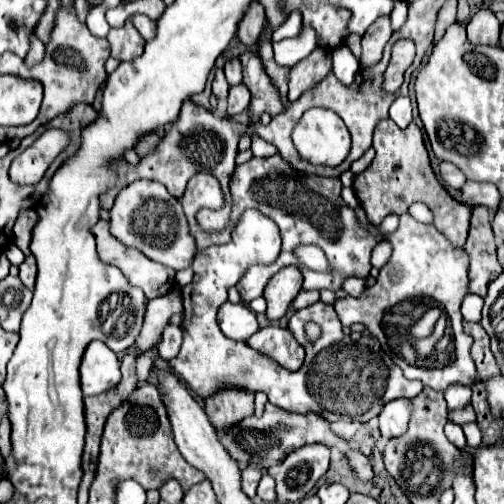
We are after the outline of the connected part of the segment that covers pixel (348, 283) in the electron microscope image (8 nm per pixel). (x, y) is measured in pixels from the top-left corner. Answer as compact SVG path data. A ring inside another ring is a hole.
M346 278L346 280L342 282L342 290L344 290L346 294L350 294L350 296L360 296L364 288L366 288L366 286L364 286L364 280L362 280L362 278Z

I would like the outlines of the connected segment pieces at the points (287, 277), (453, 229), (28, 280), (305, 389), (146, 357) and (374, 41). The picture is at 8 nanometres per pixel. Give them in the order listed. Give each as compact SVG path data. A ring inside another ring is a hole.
M286 266L276 276L272 276L270 284L264 290L266 298L266 318L268 320L280 320L296 294L302 290L302 272L298 266Z
M382 120L374 130L374 150L376 156L362 174L354 178L354 190L356 196L366 210L368 220L374 226L380 226L380 222L388 214L404 214L410 204L422 202L426 204L434 214L434 226L454 244L464 246L468 236L468 222L472 208L466 204L456 202L438 182L436 174L432 172L428 150L424 146L424 138L420 128L411 122L406 130L400 130L394 122Z
M26 256L26 260L18 266L20 268L20 280L28 290L34 290L34 280L36 280L36 260L34 256Z
M246 208L238 224L232 228L232 240L228 244L208 246L196 254L192 262L194 280L182 288L184 342L178 356L168 362L172 372L178 378L182 378L184 384L190 386L192 392L202 400L214 396L218 388L264 392L272 404L288 412L296 412L296 414L318 412L320 416L326 416L326 420L330 422L336 420L368 422L370 418L380 414L386 402L402 396L406 398L418 396L424 384L416 380L408 380L402 374L400 366L396 366L390 360L390 356L386 356L378 340L374 340L372 336L362 336L356 342L350 336L346 336L334 308L324 302L316 302L308 308L296 310L288 322L288 330L290 326L298 326L298 330L302 330L302 346L306 350L306 360L302 368L296 372L288 372L280 368L280 364L252 350L246 342L228 340L220 332L216 322L216 312L228 300L228 288L238 284L238 280L244 276L244 272L250 266L272 264L280 254L280 246L282 246L282 238L278 234L276 222L256 208ZM310 320L318 322L322 328L322 336L316 342L308 342L304 338L304 324Z
M154 344L150 350L146 350L146 352L142 352L142 354L138 356L138 360L136 360L136 372L138 372L138 378L140 378L138 386L146 384L146 378L148 378L148 374L150 374L152 366L154 366L154 358L156 358L156 356L158 356L158 344Z
M378 18L362 36L362 56L360 56L360 66L362 68L370 68L374 64L380 62L382 52L386 42L392 36L392 28L390 28L390 18Z

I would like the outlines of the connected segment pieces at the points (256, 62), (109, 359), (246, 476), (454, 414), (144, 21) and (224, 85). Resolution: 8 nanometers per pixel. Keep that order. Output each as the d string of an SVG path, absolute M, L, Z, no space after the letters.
M244 52L240 54L240 62L242 62L242 72L244 72L244 84L252 92L250 112L252 114L268 112L270 116L280 114L284 110L284 104L280 100L276 86L266 74L260 56L254 52Z
M94 340L84 352L80 374L82 374L84 396L96 396L108 392L110 388L118 386L122 378L120 360L106 344Z
M248 464L242 470L242 490L246 492L246 496L254 498L256 496L256 486L262 478L262 466L260 464Z
M468 404L468 406L464 406L464 408L458 408L458 410L448 410L448 420L452 422L452 424L468 424L468 422L474 422L476 420L476 416L474 416L474 410L472 410L472 406Z
M132 18L136 30L140 32L140 36L144 40L152 40L154 34L156 34L156 22L152 22L150 18Z
M218 68L218 70L216 70L216 78L214 78L214 82L212 82L212 92L214 92L214 96L216 96L218 100L226 100L226 98L228 98L228 90L230 90L230 86L228 86L228 82L226 82L226 78L224 78L224 72Z

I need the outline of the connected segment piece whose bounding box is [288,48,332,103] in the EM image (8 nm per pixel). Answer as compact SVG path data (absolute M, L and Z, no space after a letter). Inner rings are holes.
M316 48L306 60L298 62L292 68L290 92L288 92L290 103L298 100L306 90L314 88L316 84L320 84L326 78L326 72L330 72L330 68L332 68L330 56L332 54L326 52L326 48Z

